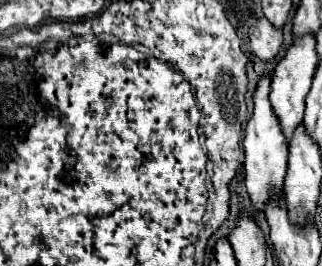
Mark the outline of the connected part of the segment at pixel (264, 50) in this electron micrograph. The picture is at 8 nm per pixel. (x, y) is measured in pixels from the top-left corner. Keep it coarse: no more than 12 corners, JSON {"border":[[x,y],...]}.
{"border":[[266,18],[250,28],[250,46],[262,62],[282,48],[282,32]]}

